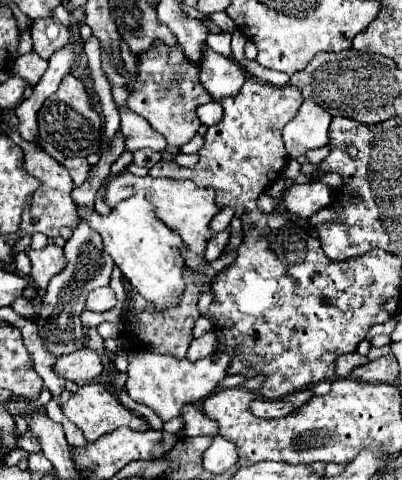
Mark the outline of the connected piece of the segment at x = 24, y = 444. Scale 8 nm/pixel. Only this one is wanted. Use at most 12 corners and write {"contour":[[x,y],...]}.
{"contour":[[28,431],[18,437],[18,447],[28,453],[40,451],[40,441]]}

